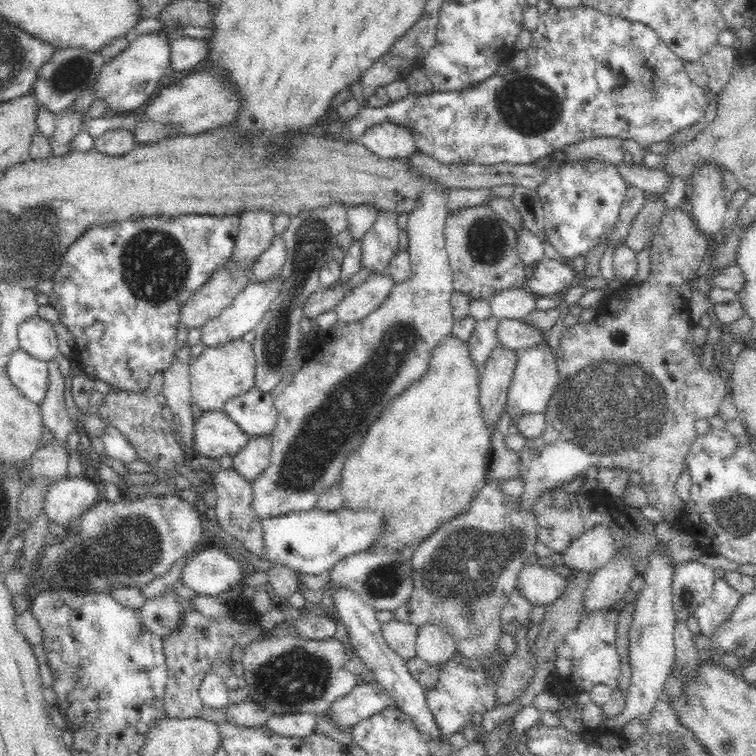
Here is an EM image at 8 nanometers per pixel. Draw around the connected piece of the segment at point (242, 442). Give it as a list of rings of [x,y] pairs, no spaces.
[[[223,410],[202,412],[193,433],[196,452],[210,458],[234,456],[250,442],[250,436]]]

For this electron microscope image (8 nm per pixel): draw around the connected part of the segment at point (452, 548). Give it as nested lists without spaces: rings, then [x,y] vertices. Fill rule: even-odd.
[[[498,481],[484,483],[476,491],[468,510],[440,526],[440,529],[415,548],[410,559],[410,598],[393,610],[393,618],[415,624],[417,627],[424,624],[444,627],[454,639],[459,657],[470,662],[475,668],[486,666],[486,660],[490,660],[499,650],[498,639],[504,633],[500,618],[502,607],[516,587],[517,576],[524,568],[524,560],[535,552],[535,544],[538,541],[538,525],[532,510],[516,511],[514,506],[514,499],[500,491]]]

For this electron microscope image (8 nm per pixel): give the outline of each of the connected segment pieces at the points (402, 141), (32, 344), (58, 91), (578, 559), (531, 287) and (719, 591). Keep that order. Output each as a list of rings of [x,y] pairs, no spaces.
[[[380,122],[370,126],[360,141],[368,150],[382,158],[404,158],[417,152],[412,133],[393,122]]]
[[[38,315],[17,326],[19,348],[43,361],[55,359],[58,339],[53,324]]]
[[[78,47],[55,50],[54,54],[39,66],[36,80],[32,84],[31,92],[37,106],[44,106],[55,115],[62,113],[84,90],[88,90],[88,86],[94,84],[104,63],[100,52],[88,52]]]
[[[593,526],[575,538],[560,554],[560,563],[574,571],[595,571],[612,560],[615,555],[614,541],[608,527]]]
[[[545,256],[527,278],[526,290],[536,297],[555,295],[572,285],[575,274],[572,266]]]
[[[724,577],[714,580],[712,594],[701,602],[695,612],[700,633],[710,636],[714,628],[732,614],[740,597],[741,594]]]

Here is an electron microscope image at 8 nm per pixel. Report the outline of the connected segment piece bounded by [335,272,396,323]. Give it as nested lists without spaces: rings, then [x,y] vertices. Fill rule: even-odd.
[[[387,272],[370,274],[336,306],[337,320],[345,323],[362,320],[386,302],[395,284],[393,276]]]

